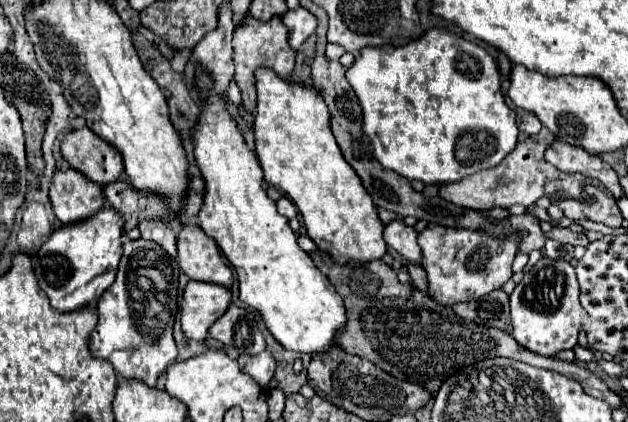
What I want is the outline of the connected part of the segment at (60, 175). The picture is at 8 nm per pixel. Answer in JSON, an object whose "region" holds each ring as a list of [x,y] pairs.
{"region":[[[74,168],[56,170],[50,184],[50,204],[62,224],[84,220],[104,206],[102,186]]]}

